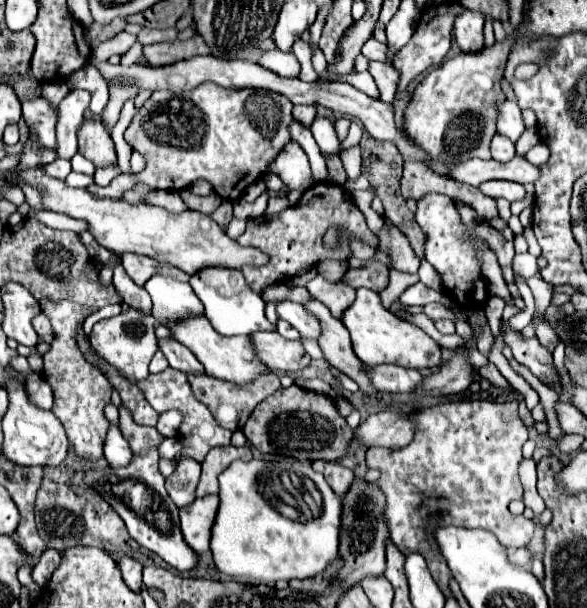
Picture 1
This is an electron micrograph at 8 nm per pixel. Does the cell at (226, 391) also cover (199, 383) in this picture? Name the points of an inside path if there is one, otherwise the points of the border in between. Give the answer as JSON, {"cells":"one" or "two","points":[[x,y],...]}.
{"cells":"one","points":[[207,388]]}

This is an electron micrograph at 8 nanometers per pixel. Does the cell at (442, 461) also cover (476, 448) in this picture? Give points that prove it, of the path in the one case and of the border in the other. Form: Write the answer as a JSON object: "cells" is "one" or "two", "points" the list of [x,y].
{"cells":"one","points":[[461,456]]}

